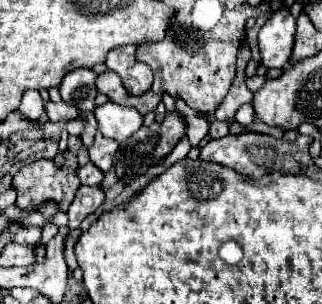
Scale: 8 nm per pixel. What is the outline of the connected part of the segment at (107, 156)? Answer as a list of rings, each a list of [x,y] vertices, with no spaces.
[[[97,133],[95,135],[95,143],[89,149],[91,163],[95,163],[103,173],[109,171],[113,167],[113,157],[115,157],[117,149],[119,149],[117,141],[111,141],[111,139],[103,137],[101,133]]]

